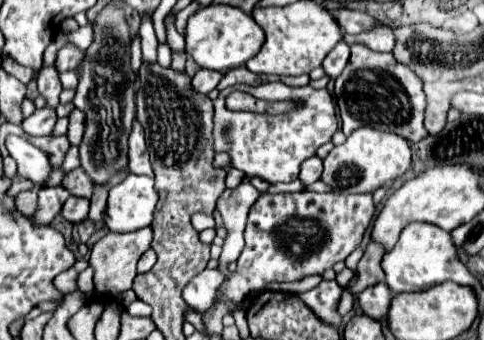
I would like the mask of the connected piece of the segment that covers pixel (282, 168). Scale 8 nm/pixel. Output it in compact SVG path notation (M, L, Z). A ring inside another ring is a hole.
M281 81L265 83L265 85L233 85L223 91L219 91L219 97L213 101L215 105L215 115L213 115L213 143L215 143L215 153L229 153L231 157L231 167L243 171L247 177L261 177L267 183L279 183L279 181L293 181L299 175L299 165L307 159L313 157L317 147L321 147L325 141L331 141L333 133L339 129L337 115L335 115L335 103L333 97L329 95L327 89L313 89L311 85L307 87L289 87ZM233 91L245 91L257 99L265 101L281 101L281 99L303 99L305 105L301 109L283 113L283 115L269 115L269 113L251 113L251 111L231 111L225 105L225 99Z

